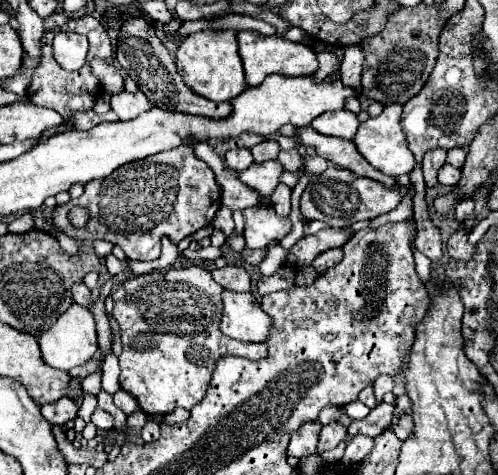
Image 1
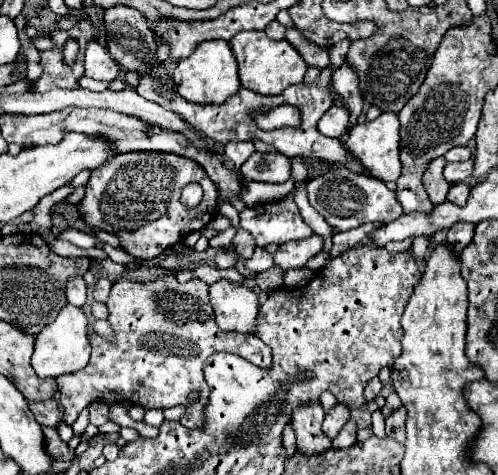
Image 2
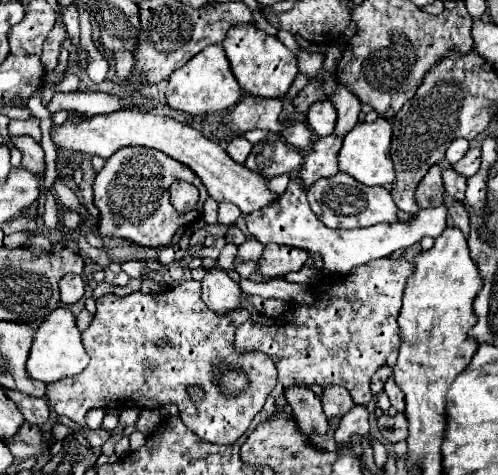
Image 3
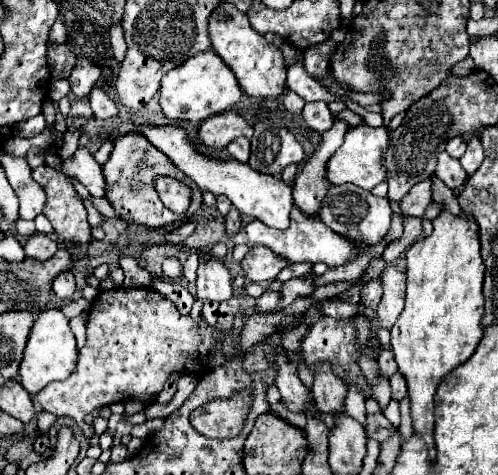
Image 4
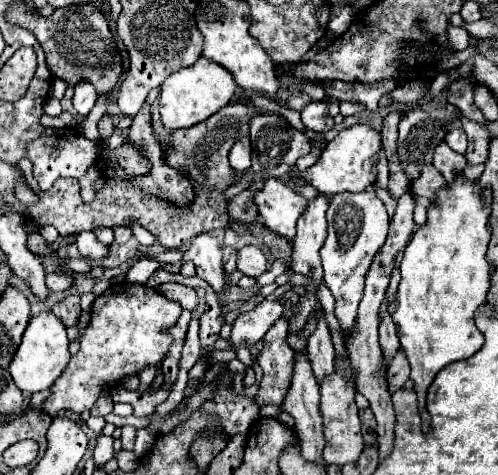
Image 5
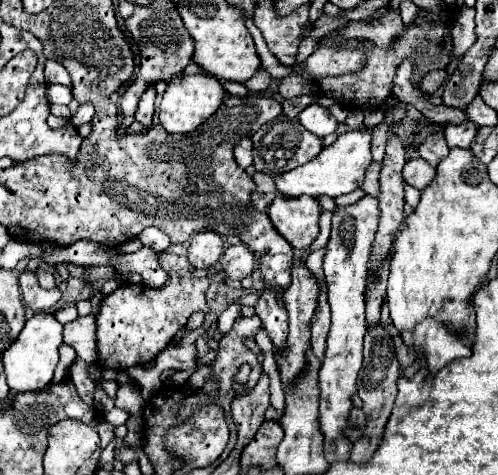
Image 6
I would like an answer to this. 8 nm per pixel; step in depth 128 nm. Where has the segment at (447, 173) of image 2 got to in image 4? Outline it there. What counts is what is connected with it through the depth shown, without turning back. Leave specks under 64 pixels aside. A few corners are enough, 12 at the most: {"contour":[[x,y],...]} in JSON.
{"contour":[[478,136],[467,145],[460,158],[466,174],[474,174],[482,164],[482,146]]}

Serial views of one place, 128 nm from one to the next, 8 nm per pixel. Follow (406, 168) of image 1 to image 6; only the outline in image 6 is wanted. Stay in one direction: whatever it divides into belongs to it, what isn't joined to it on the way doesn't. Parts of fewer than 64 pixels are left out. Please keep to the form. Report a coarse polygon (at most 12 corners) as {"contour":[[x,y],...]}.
{"contour":[[368,130],[274,178],[284,196],[340,196],[372,164]]}

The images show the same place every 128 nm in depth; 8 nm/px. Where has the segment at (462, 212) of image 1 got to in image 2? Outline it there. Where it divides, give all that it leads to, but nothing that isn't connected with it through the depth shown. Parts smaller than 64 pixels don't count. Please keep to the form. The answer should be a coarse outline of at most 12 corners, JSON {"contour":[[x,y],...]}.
{"contour":[[454,184],[448,192],[448,202],[464,206],[470,188]]}

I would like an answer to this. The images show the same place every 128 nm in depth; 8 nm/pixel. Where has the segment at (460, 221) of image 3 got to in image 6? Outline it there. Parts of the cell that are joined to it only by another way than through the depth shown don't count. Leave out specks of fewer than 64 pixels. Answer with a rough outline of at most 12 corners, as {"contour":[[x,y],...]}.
{"contour":[[422,158],[404,166],[406,184],[416,190],[428,188],[436,170]]}

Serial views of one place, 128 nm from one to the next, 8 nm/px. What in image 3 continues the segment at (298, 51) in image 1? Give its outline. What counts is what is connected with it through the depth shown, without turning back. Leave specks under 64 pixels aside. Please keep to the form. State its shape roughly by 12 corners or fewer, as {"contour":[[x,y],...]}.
{"contour":[[254,24],[222,48],[246,94],[282,98],[296,56]]}

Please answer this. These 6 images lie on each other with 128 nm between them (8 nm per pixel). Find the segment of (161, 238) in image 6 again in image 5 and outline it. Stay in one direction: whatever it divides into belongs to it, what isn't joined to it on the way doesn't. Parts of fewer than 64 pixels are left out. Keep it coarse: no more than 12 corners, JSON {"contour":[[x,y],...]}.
{"contour":[[132,220],[128,226],[144,246],[156,244],[154,238],[142,224]]}

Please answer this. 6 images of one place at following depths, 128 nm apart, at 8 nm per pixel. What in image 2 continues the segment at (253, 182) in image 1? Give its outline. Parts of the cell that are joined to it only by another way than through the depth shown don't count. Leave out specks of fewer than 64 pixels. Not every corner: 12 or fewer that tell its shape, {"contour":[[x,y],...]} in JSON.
{"contour":[[254,152],[240,168],[244,180],[282,184],[290,158]]}

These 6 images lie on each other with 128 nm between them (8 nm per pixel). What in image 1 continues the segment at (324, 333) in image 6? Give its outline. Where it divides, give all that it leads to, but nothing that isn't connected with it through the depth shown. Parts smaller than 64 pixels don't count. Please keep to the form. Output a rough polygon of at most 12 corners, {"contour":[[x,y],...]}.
{"contour":[[340,422],[322,426],[318,454],[336,448],[346,436]]}

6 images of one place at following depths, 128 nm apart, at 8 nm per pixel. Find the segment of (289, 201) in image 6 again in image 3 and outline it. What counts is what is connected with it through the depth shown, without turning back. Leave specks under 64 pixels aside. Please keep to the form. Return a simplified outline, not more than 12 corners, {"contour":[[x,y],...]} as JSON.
{"contour":[[140,110],[50,128],[58,148],[110,158],[126,146],[190,166],[216,202],[272,204],[266,178],[192,126]]}

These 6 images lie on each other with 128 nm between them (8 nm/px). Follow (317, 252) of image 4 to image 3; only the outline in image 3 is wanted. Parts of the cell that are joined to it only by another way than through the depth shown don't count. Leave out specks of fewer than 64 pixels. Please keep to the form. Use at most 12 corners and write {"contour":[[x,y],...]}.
{"contour":[[300,176],[280,200],[246,216],[262,244],[320,252],[324,274],[440,236],[448,208],[408,222],[330,230]]}

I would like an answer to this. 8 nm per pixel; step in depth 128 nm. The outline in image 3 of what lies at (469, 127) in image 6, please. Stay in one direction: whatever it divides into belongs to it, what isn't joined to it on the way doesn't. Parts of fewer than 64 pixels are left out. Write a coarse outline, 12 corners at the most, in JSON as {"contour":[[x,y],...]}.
{"contour":[[458,138],[446,150],[446,162],[458,162],[468,152],[468,140]]}

